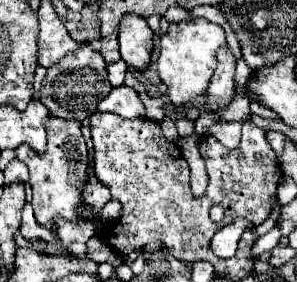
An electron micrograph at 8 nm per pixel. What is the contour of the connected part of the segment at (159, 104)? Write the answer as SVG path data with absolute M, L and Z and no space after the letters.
M146 94L139 95L141 101L146 107L146 117L157 122L161 122L165 115L163 113L163 101L161 98L150 98Z

